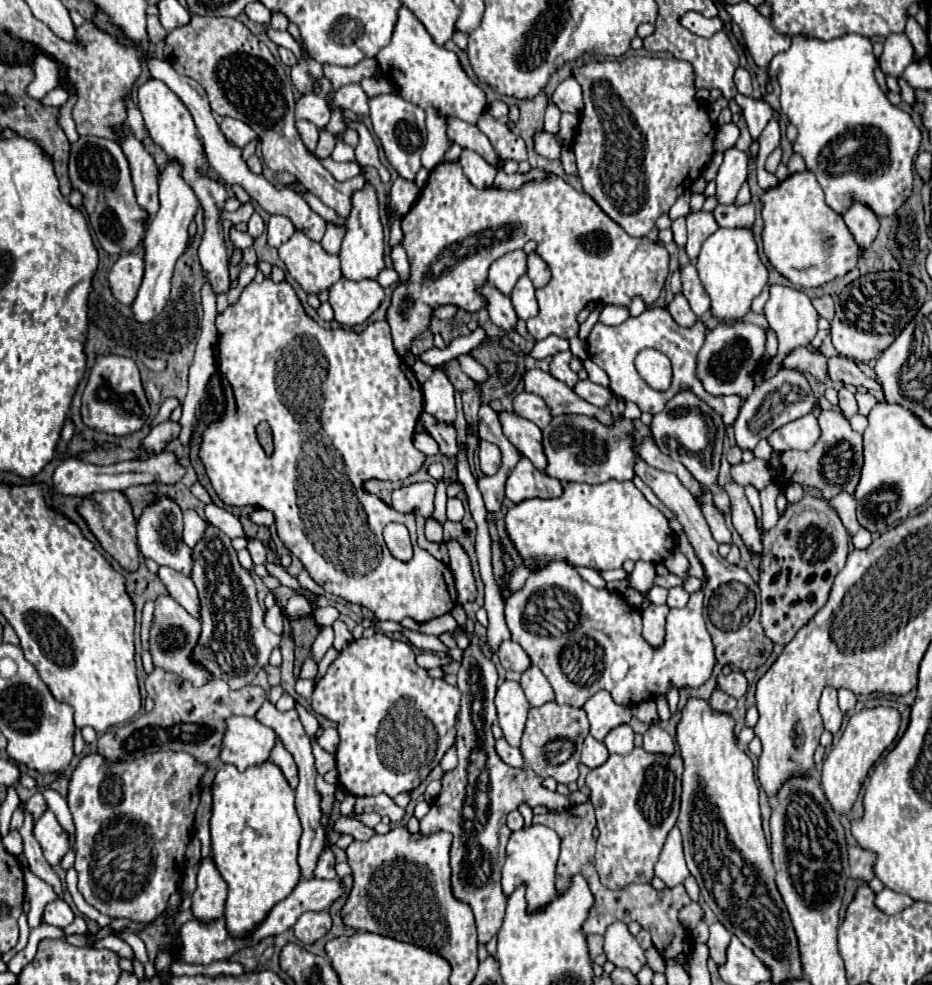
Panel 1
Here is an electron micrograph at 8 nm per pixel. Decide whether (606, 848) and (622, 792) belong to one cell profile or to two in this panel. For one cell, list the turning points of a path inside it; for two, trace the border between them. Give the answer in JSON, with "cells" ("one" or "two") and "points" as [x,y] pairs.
{"cells":"one","points":[[616,851]]}

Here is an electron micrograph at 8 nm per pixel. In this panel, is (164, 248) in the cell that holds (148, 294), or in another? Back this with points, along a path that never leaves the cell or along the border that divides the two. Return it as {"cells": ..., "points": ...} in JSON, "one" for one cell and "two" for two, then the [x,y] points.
{"cells":"one","points":[[147,293]]}

